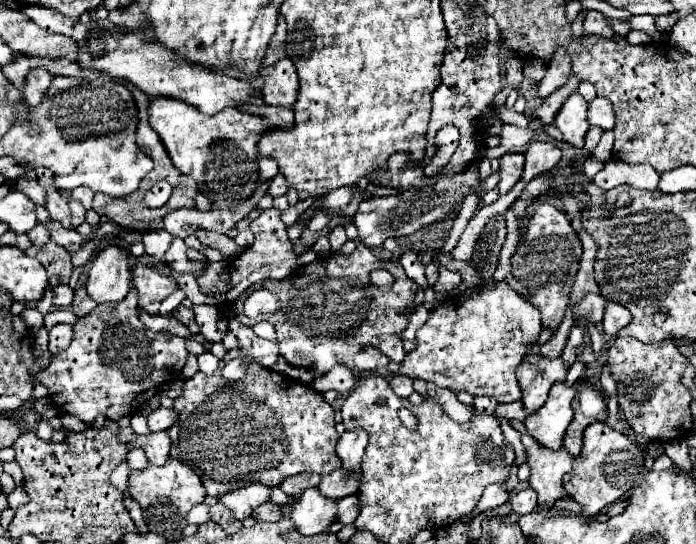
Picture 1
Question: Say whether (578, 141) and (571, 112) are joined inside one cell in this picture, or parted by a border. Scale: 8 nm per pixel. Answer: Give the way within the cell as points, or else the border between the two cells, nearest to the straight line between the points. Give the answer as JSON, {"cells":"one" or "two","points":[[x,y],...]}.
{"cells":"one","points":[[574,127]]}

